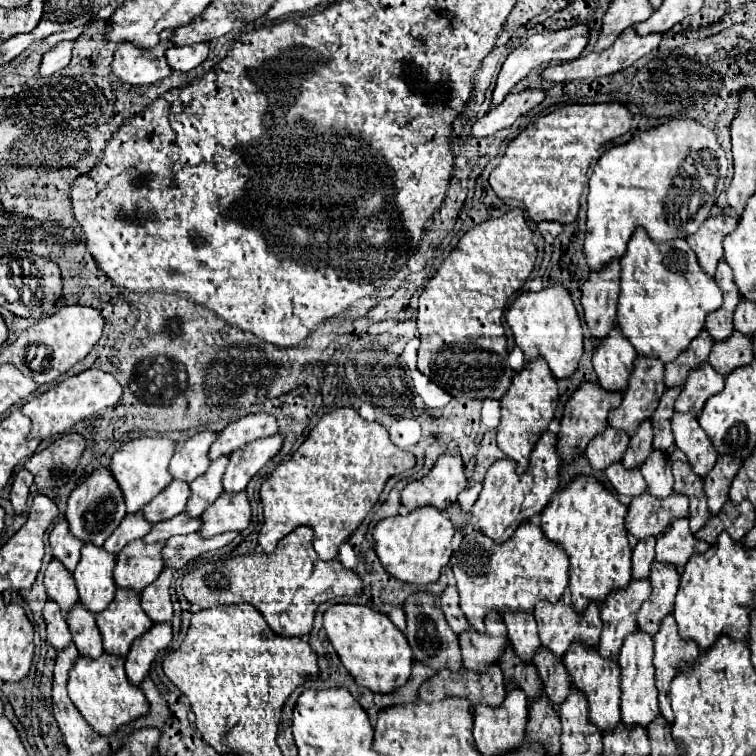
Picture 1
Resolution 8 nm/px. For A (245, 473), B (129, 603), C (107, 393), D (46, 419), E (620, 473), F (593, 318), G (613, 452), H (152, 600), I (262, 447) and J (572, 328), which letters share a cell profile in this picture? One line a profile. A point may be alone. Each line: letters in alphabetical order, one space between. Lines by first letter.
A I
B
C D
E
F
G
H
J

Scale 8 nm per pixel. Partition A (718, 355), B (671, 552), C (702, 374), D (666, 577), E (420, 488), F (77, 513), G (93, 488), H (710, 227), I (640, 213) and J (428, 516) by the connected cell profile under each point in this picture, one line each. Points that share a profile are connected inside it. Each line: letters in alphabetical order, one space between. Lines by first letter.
A
B
C
D
E
F G
H
I
J

